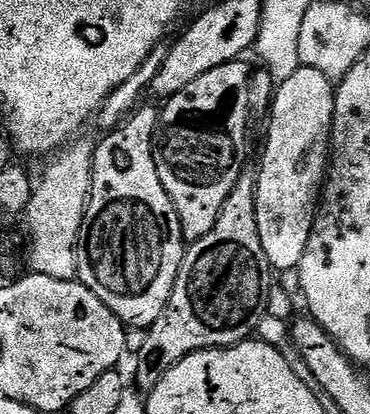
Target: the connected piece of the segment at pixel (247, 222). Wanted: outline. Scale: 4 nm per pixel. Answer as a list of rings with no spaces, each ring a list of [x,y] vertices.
[[[255,169],[241,170],[234,192],[222,204],[216,227],[185,249],[174,280],[174,292],[162,316],[148,327],[142,348],[135,351],[137,391],[153,390],[178,360],[195,350],[214,350],[249,341],[260,321],[265,321],[274,271],[266,260],[266,252],[262,252],[262,240],[258,236],[257,177]]]

